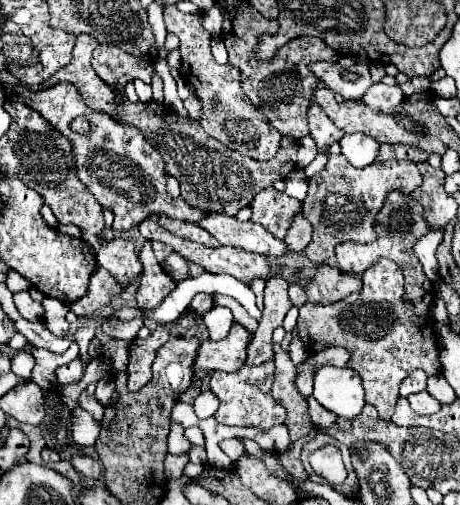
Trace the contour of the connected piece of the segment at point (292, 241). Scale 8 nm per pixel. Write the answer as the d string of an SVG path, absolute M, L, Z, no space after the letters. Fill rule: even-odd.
M300 209L296 213L296 219L292 219L292 227L284 237L284 243L288 245L290 251L302 251L310 243L310 235L312 235L312 225L308 223L308 219L304 219L304 211Z

